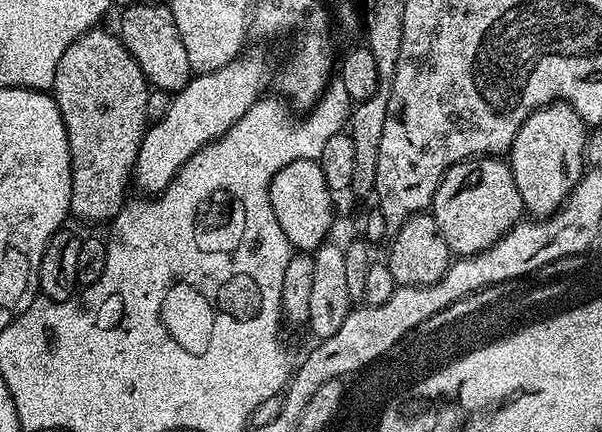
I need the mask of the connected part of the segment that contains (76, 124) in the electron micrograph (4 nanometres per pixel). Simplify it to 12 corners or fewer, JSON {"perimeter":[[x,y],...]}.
{"perimeter":[[89,29],[52,95],[70,214],[127,204],[151,86],[116,32]]}

